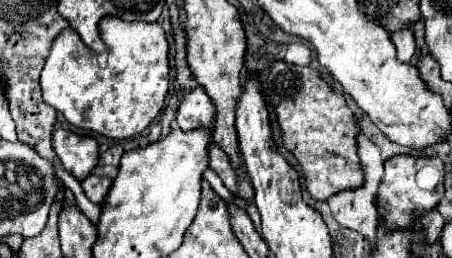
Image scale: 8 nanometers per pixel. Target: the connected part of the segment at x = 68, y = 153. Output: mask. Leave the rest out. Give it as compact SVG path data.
M56 129L52 143L64 169L72 173L78 181L88 177L98 165L98 143L94 137L76 135L66 129Z

